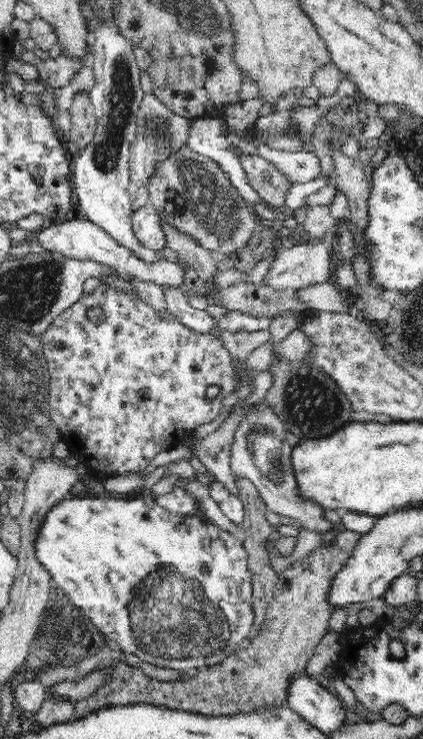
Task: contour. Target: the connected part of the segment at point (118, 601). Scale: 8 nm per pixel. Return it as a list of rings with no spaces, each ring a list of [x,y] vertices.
[[[102,493],[99,496],[87,495],[75,499],[62,499],[47,514],[36,546],[39,561],[51,574],[52,583],[62,596],[66,596],[72,604],[82,608],[81,612],[84,612],[90,618],[91,624],[101,634],[106,635],[107,639],[114,640],[122,647],[122,651],[136,655],[141,661],[157,667],[193,673],[197,670],[212,668],[212,666],[224,661],[225,658],[233,656],[255,633],[254,587],[252,574],[248,570],[248,555],[244,551],[241,536],[237,533],[226,533],[226,531],[222,531],[222,529],[218,529],[218,527],[196,517],[174,514],[160,506],[156,500],[148,495],[140,499],[135,497],[117,499],[110,498]]]

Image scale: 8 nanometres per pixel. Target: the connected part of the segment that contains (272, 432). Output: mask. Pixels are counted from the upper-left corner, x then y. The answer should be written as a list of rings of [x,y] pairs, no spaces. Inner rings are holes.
[[[257,406],[236,429],[236,440],[229,458],[231,470],[247,476],[253,482],[268,510],[293,518],[294,524],[318,534],[320,538],[326,538],[328,534],[334,534],[334,522],[326,518],[328,508],[301,492],[292,462],[293,448],[285,441],[285,431],[286,427],[278,415],[272,413],[272,409]],[[252,428],[256,428],[253,432],[260,439],[254,441],[255,438],[248,438],[255,437]]]

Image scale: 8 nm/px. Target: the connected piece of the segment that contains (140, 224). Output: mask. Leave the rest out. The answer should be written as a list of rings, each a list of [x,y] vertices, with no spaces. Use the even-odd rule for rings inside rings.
[[[150,206],[134,212],[132,231],[138,245],[156,254],[161,254],[167,246],[166,228],[158,214],[154,214]]]

